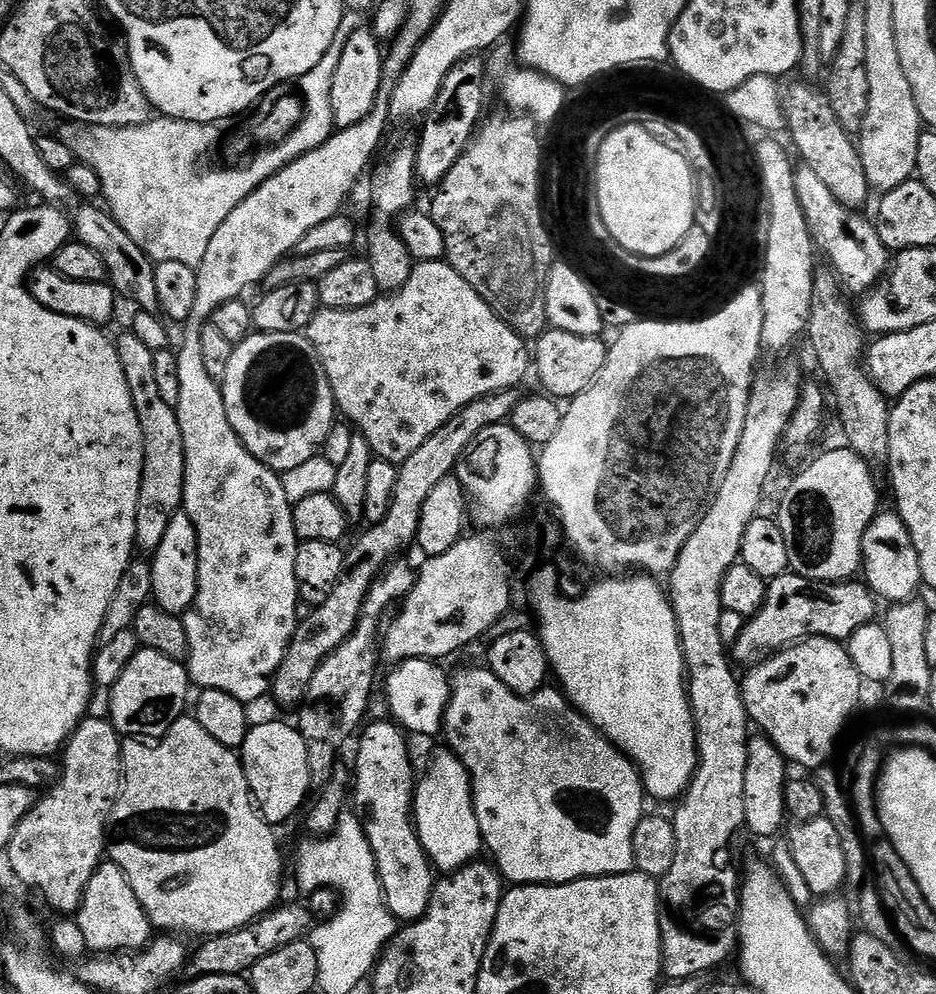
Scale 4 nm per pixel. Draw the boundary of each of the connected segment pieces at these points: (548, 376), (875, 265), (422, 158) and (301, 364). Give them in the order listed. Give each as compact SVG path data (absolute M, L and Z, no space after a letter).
M557 328L545 330L534 340L534 376L540 379L545 393L561 401L571 401L573 396L582 394L598 378L606 366L609 345L603 344L600 336L579 336Z
M807 166L796 168L796 189L798 202L804 211L808 228L812 232L817 249L829 260L831 271L840 278L841 284L849 293L863 294L873 287L887 273L890 267L890 253L882 238L878 238L878 230L871 219L868 220L859 211L842 206L834 194L830 194L825 186L814 174L814 170Z
M480 54L467 56L454 66L454 70L450 70L450 74L446 74L446 82L442 82L438 98L434 98L431 110L423 117L424 129L420 132L420 144L415 145L416 179L421 185L439 186L446 174L450 174L460 155L468 149L485 115L484 98L489 88L484 56Z
M253 331L251 336L244 339L241 344L235 345L230 358L230 366L226 370L226 378L222 382L224 390L224 401L226 402L226 414L230 426L234 426L234 430L238 434L238 438L250 450L250 454L254 454L262 461L267 468L272 468L277 474L283 474L294 470L294 466L302 466L302 462L310 462L310 458L314 458L324 447L326 438L330 434L332 425L337 423L338 409L336 407L336 399L332 393L330 382L326 378L326 370L322 366L322 362L318 358L318 354L314 350L314 346L308 340L304 332L291 332L290 334L270 334L269 332Z

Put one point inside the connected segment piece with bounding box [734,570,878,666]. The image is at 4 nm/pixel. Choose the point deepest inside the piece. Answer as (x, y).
(796, 607)

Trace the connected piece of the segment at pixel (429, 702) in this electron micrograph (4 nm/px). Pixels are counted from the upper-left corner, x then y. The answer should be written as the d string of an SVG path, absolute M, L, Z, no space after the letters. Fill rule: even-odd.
M401 660L388 677L383 677L382 692L388 699L388 708L392 711L391 719L405 733L413 732L416 736L441 735L444 726L444 715L452 697L452 681L449 673L440 669L441 665L434 660Z

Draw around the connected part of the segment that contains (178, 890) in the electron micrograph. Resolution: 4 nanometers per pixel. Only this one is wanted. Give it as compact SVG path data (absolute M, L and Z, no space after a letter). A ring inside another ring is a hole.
M192 714L182 715L175 720L167 734L153 743L156 744L153 748L148 744L151 743L141 742L136 738L125 739L122 744L122 787L116 803L112 806L110 843L106 848L111 863L121 868L130 886L134 886L134 894L138 894L138 902L142 902L146 914L152 919L153 929L163 930L168 934L193 932L196 938L207 938L248 927L277 907L279 900L276 899L280 896L280 875L284 870L280 858L280 844L272 833L275 832L273 825L264 821L255 800L252 799L252 792L248 788L248 779L239 755L233 749L222 746L222 742L214 742L214 738L210 738L210 734L206 734L206 730L198 726L195 715Z

